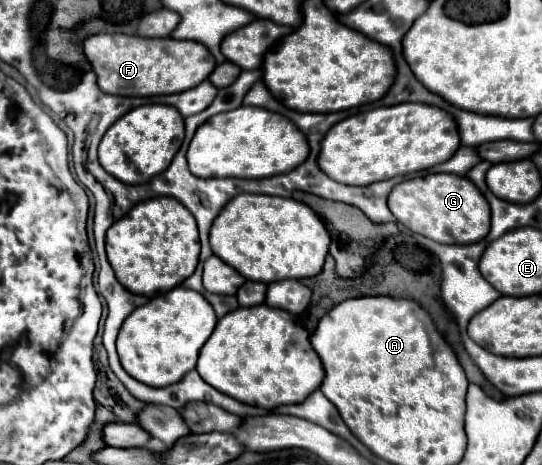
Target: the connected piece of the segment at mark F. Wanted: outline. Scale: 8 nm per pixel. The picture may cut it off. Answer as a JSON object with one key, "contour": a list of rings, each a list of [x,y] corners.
{"contour":[[[100,33],[84,39],[84,55],[98,75],[98,87],[104,93],[124,97],[180,93],[208,79],[208,75],[216,67],[212,53],[204,45],[200,45],[198,41],[178,41],[172,37],[146,39],[138,35]]]}

